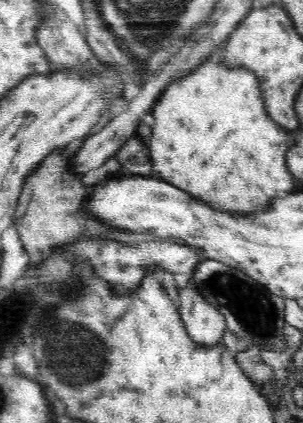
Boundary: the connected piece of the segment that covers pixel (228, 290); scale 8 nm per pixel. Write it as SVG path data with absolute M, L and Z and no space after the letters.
M202 259L196 264L190 279L198 289L200 297L212 303L225 315L228 330L238 338L250 340L264 352L282 352L286 349L284 342L284 299L272 294L267 286L250 278L245 272L212 259Z

